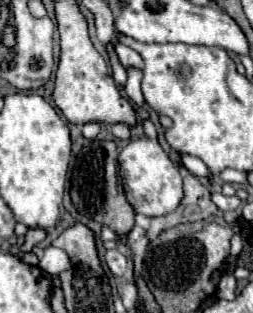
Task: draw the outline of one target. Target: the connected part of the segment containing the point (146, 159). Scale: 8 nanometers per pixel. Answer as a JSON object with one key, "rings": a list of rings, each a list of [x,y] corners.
{"rings":[[[139,138],[131,140],[119,152],[119,174],[123,180],[123,190],[127,200],[133,204],[135,212],[145,216],[165,216],[173,212],[183,196],[183,180],[179,168],[167,156],[167,152],[159,146],[155,138]]]}

